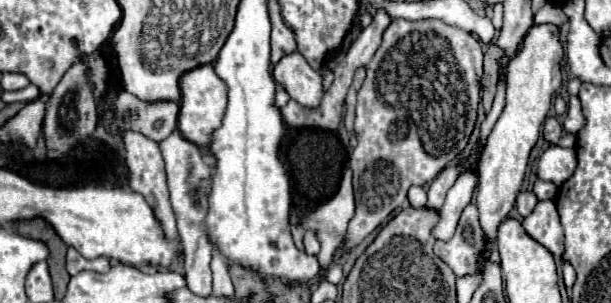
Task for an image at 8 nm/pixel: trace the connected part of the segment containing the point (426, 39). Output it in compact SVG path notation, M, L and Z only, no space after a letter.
M397 18L387 26L383 44L367 66L367 78L357 98L357 148L351 156L357 212L349 222L349 230L343 240L345 248L355 248L377 226L385 224L387 218L407 200L407 190L411 186L423 186L431 182L449 162L453 162L465 150L477 122L481 74L483 50L481 42L473 34L455 26L447 26L439 20L409 22Z

